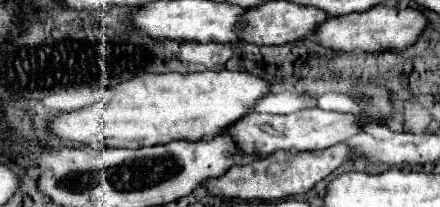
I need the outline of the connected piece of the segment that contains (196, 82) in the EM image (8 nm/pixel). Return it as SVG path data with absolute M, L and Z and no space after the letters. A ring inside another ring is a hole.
M202 71L202 73L164 73L164 75L140 75L138 79L130 79L126 83L114 85L116 93L110 103L94 103L82 107L78 111L64 113L50 123L50 129L68 141L90 143L92 147L126 147L138 149L154 143L168 143L170 139L212 139L214 135L222 135L228 127L240 121L252 105L264 97L268 89L268 81L242 71Z

